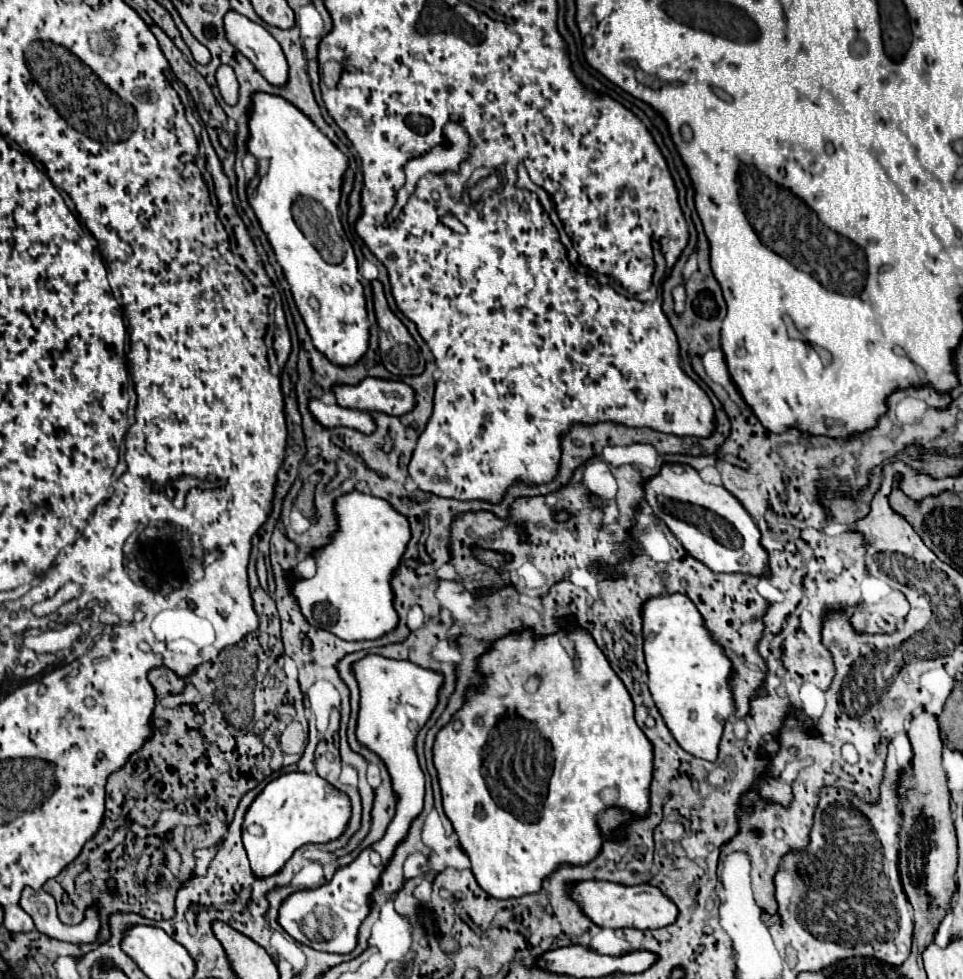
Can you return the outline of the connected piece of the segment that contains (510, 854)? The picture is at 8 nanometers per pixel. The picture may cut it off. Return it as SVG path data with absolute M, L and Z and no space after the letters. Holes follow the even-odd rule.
M567 615L567 619L561 625L561 631L551 635L535 635L535 629L523 627L519 631L511 631L505 637L493 641L489 649L477 659L477 673L481 675L481 687L467 687L465 691L465 703L461 711L435 735L433 743L433 763L439 775L439 787L443 795L443 809L449 821L453 823L453 829L457 833L461 849L467 853L471 861L471 871L489 895L497 899L509 899L509 897L521 897L525 893L535 893L541 887L541 881L551 875L561 863L573 863L573 865L585 865L587 861L595 859L601 849L601 835L597 829L597 815L607 807L599 793L605 787L617 789L617 795L621 797L621 803L615 803L617 807L625 807L627 811L633 811L635 815L645 815L649 807L649 783L651 783L651 771L653 771L653 747L645 733L637 727L633 717L633 701L629 691L623 687L623 681L611 671L611 665L607 663L607 657L599 647L595 647L595 639L575 623L575 615ZM529 677L535 677L539 681L539 687L535 693L525 691L525 683ZM455 725L461 725L457 729Z

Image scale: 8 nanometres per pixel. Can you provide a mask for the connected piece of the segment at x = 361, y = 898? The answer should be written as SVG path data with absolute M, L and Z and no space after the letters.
M363 849L357 859L353 859L349 865L339 867L333 879L321 887L315 889L305 889L305 891L295 891L291 893L279 907L279 925L297 941L297 931L305 937L305 945L317 949L317 951L327 951L327 953L351 953L353 947L357 945L357 929L361 921L369 913L369 893L379 881L379 867L371 865L369 861L369 849Z

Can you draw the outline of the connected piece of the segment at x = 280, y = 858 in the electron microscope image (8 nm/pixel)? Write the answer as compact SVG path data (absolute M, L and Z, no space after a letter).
M285 773L269 781L253 799L243 817L243 845L249 855L251 869L257 877L277 873L295 849L307 843L327 843L337 839L349 821L349 797L313 773Z

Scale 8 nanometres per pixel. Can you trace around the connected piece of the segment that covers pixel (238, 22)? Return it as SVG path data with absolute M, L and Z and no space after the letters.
M227 11L223 17L223 29L227 41L243 53L269 83L283 85L287 81L287 61L281 45L265 27L237 11Z

